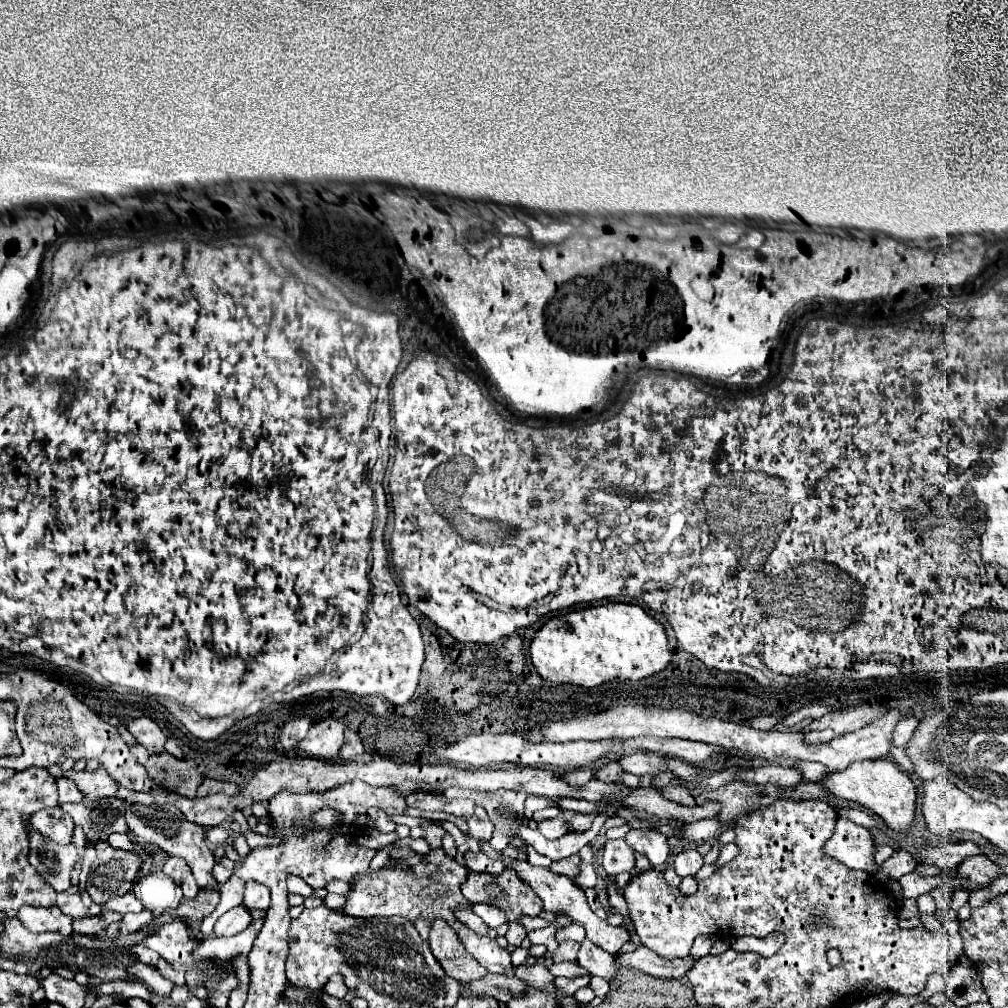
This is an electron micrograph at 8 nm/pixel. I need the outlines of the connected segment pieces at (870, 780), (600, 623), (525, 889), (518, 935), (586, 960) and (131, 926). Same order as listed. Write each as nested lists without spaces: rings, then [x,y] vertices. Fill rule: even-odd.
[[[873,759],[873,761],[855,761],[853,765],[829,771],[821,781],[837,799],[847,799],[861,803],[875,815],[879,815],[887,827],[891,827],[895,833],[905,833],[913,823],[913,811],[915,811],[915,785],[909,779],[905,771],[901,771],[891,759]]]
[[[607,603],[553,617],[539,627],[529,651],[535,669],[545,681],[583,687],[597,687],[613,679],[637,681],[659,673],[671,661],[665,627],[633,603]]]
[[[505,869],[501,875],[467,873],[461,893],[469,903],[491,903],[501,907],[511,921],[517,919],[517,915],[537,917],[543,909],[541,899],[511,869]]]
[[[511,923],[511,927],[509,927],[509,931],[507,931],[505,937],[507,937],[509,945],[519,947],[519,943],[525,939],[525,929],[521,925],[517,925],[517,923]]]
[[[583,939],[579,953],[577,953],[577,961],[591,973],[591,975],[599,975],[603,979],[607,979],[609,983],[615,977],[615,967],[613,967],[613,955],[605,953],[603,949],[599,949],[597,945],[593,945],[589,939]]]
[[[143,909],[139,913],[127,913],[123,916],[120,925],[128,925],[128,934],[135,933],[143,928],[152,919],[151,911]]]

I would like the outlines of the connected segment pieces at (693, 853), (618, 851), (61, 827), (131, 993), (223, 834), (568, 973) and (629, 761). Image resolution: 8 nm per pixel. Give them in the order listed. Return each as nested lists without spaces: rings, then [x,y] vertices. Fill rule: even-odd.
[[[685,849],[675,857],[677,875],[695,875],[703,867],[703,855],[697,849]]]
[[[609,839],[603,845],[603,869],[609,875],[617,875],[621,871],[631,871],[635,867],[633,849],[623,839]]]
[[[49,807],[33,813],[31,823],[41,835],[53,839],[59,845],[65,845],[71,841],[73,827],[75,827],[73,819],[61,807]]]
[[[117,979],[117,981],[105,981],[105,983],[97,983],[97,985],[89,985],[89,989],[97,996],[101,993],[119,993],[125,999],[131,997],[139,997],[143,1001],[151,1001],[153,993],[139,981],[131,981],[131,979]]]
[[[213,827],[206,833],[207,839],[214,845],[220,846],[227,842],[229,837],[228,832],[221,827]]]
[[[567,961],[567,963],[553,963],[551,967],[549,967],[549,971],[555,975],[555,977],[559,977],[559,975],[563,975],[563,977],[569,977],[569,979],[575,979],[575,977],[583,977],[583,975],[587,975],[585,973],[585,969],[581,969],[581,965],[577,963],[577,961]]]
[[[631,753],[631,755],[625,755],[625,757],[617,757],[617,763],[621,765],[623,771],[627,773],[633,773],[633,775],[655,775],[657,771],[663,771],[665,769],[665,763],[661,757],[657,755],[647,755],[647,753]]]

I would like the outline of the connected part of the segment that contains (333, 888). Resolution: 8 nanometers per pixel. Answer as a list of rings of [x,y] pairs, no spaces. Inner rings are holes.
[[[331,881],[327,885],[327,891],[341,893],[341,895],[349,895],[353,891],[353,881]]]

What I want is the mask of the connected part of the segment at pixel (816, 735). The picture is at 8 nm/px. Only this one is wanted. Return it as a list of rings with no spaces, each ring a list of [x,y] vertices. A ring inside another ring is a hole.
[[[827,729],[827,731],[809,731],[809,733],[803,733],[803,741],[805,741],[805,743],[811,743],[811,745],[831,741],[833,737],[835,737],[835,733],[833,733],[831,729]]]

